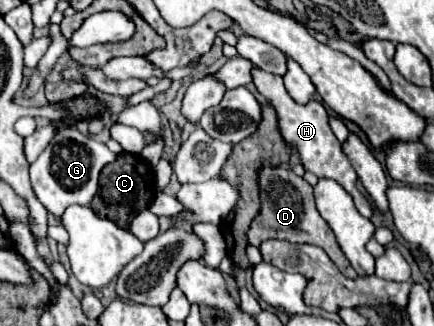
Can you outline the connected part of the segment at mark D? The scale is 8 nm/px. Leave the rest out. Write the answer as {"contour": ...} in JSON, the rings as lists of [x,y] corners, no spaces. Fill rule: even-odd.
{"contour":[[[287,164],[261,166],[257,170],[257,182],[259,182],[261,212],[253,218],[253,222],[247,230],[247,238],[253,246],[259,246],[263,240],[269,240],[269,238],[289,240],[289,242],[297,242],[297,244],[315,244],[327,252],[327,256],[335,262],[335,266],[339,266],[339,270],[347,278],[357,276],[357,272],[351,268],[347,256],[341,252],[333,230],[317,212],[315,200],[313,200],[313,188],[301,176],[297,176]]]}

